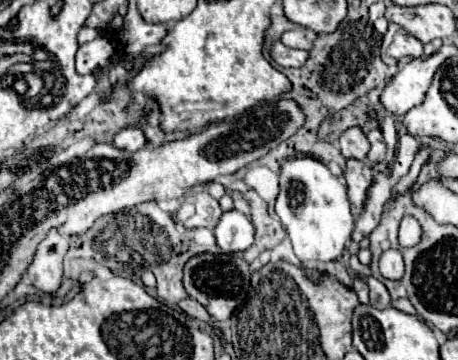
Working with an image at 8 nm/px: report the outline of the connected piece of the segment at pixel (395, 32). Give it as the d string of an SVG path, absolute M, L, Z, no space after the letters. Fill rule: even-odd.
M390 23L384 35L382 47L380 47L382 61L388 63L388 59L420 57L420 55L422 55L422 43L414 35L410 35L406 29L402 29L400 25Z

